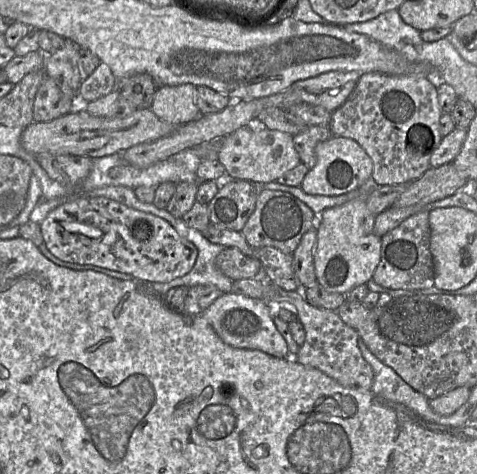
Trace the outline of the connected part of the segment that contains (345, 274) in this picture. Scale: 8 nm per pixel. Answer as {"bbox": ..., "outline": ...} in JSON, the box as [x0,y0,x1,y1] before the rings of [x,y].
{"bbox":[314,178,381,293],"outline":[[[370,178],[357,189],[360,195],[342,205],[325,209],[318,215],[316,223],[317,242],[314,251],[316,283],[331,292],[345,293],[366,284],[379,264],[381,237],[374,234],[376,214],[367,206],[367,198],[379,187]]]}

